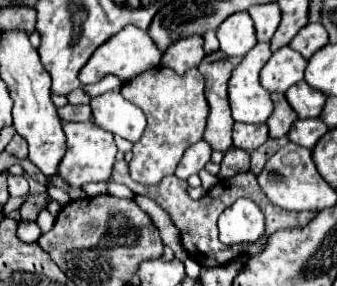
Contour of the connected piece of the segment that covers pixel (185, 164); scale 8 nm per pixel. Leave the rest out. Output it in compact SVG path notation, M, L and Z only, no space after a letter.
M197 141L197 143L191 145L191 147L185 151L185 155L181 157L175 175L177 175L179 179L187 180L187 177L199 173L199 171L205 167L205 163L209 161L209 157L211 157L211 147L209 147L205 141Z

